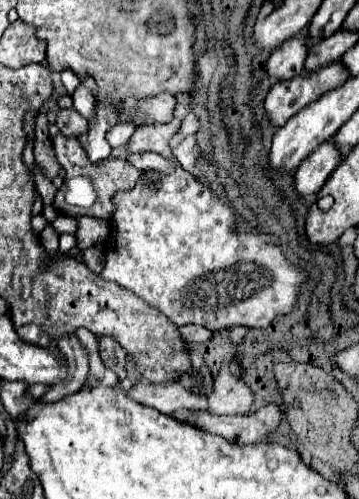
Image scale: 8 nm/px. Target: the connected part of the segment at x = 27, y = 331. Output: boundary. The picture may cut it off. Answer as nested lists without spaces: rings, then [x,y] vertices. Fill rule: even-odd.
[[[26,324],[26,326],[18,328],[16,332],[18,332],[18,336],[20,336],[22,340],[28,340],[28,342],[32,342],[32,344],[38,344],[38,346],[48,346],[48,344],[50,344],[48,334],[42,332],[42,330],[40,330],[38,326],[34,326],[34,324]]]

